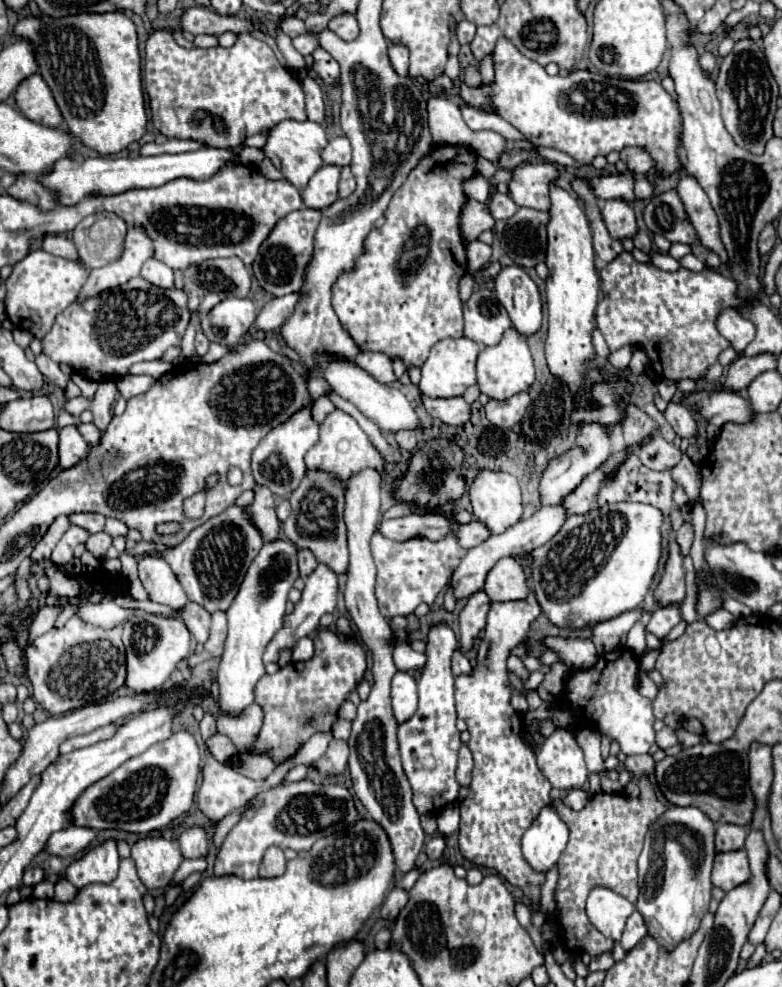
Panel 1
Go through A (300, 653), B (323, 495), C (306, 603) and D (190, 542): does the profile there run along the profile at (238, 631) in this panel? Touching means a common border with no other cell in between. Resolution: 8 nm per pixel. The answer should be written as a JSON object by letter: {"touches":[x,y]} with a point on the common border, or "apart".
{"A":"apart","B":{"touches":[292,542]},"C":{"touches":[272,639]},"D":{"touches":[244,577]}}

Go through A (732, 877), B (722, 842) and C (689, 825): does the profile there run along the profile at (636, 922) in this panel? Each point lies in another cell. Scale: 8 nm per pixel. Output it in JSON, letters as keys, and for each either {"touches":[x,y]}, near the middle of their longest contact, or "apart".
{"A":"apart","B":"apart","C":{"touches":[643,918]}}

